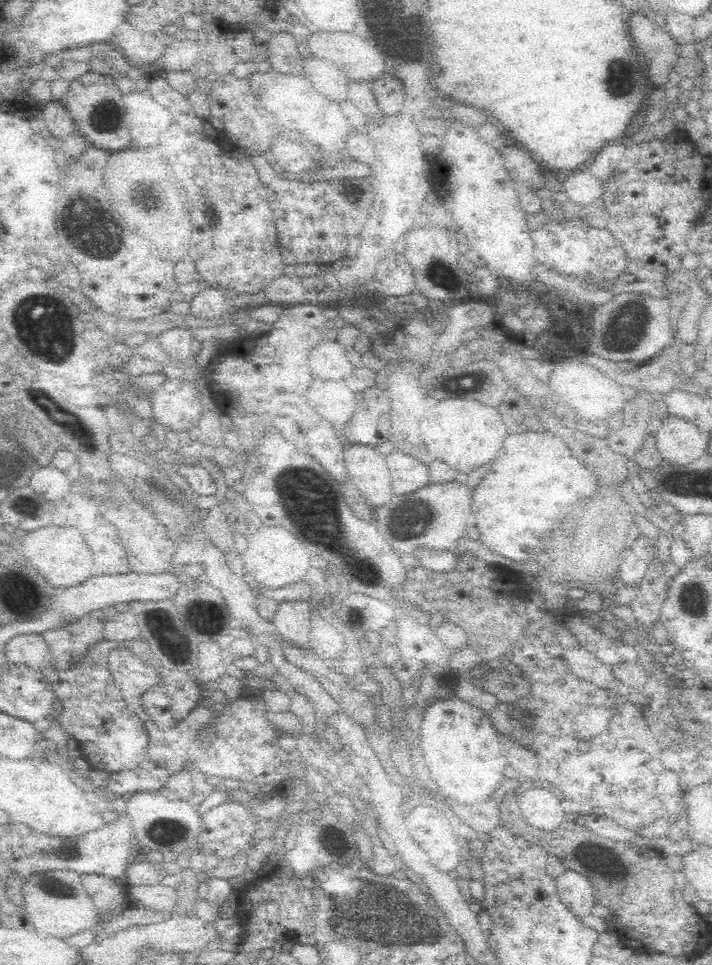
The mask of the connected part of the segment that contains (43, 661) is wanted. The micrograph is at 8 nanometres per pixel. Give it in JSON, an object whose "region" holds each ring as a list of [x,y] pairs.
{"region":[[[36,634],[20,635],[12,638],[6,646],[3,662],[25,665],[27,668],[43,671],[48,665],[50,648],[43,636]]]}

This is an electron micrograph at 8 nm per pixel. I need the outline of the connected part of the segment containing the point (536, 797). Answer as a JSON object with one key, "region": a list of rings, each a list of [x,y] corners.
{"region":[[[540,788],[532,790],[532,794],[528,794],[528,802],[534,812],[520,810],[526,824],[530,824],[542,832],[554,832],[560,826],[560,822],[564,820],[560,802],[546,790],[540,790]]]}

